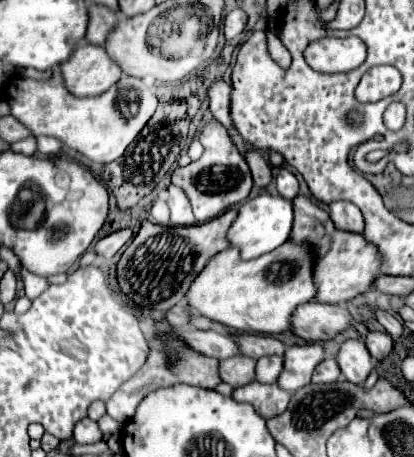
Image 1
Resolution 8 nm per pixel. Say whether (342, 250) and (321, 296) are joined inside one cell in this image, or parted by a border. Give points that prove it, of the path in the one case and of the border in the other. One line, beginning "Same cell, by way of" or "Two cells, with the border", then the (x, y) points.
Same cell, by way of (330, 275)

